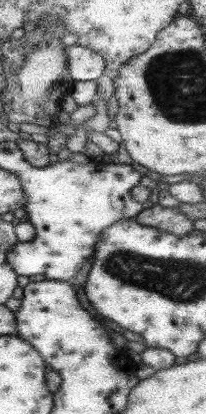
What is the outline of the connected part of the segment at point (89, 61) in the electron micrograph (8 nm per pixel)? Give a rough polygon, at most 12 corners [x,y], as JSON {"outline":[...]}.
{"outline":[[65,48],[72,81],[96,81],[106,72],[94,50]]}

